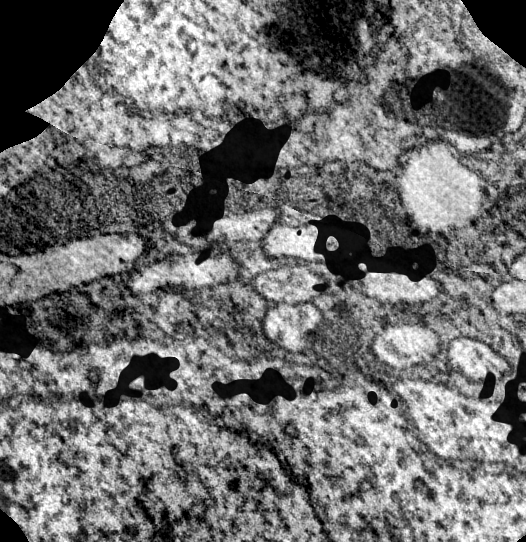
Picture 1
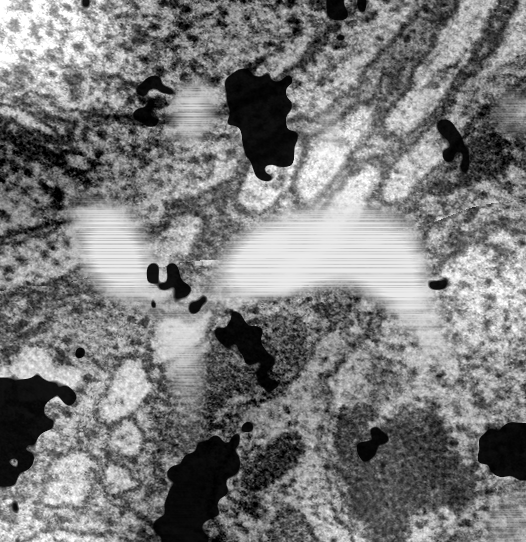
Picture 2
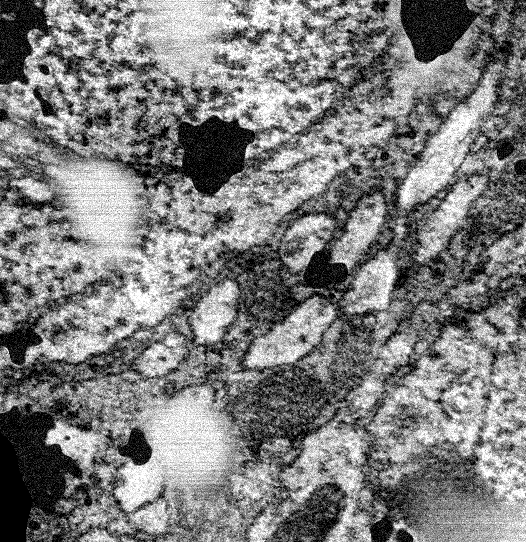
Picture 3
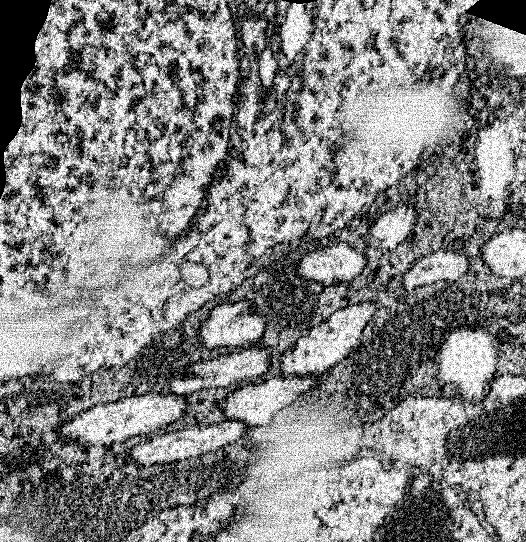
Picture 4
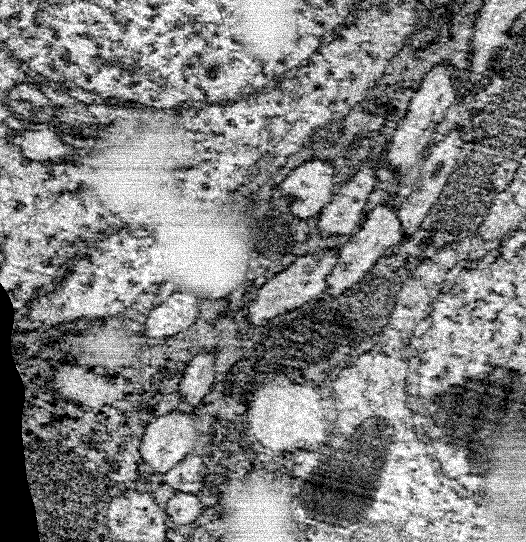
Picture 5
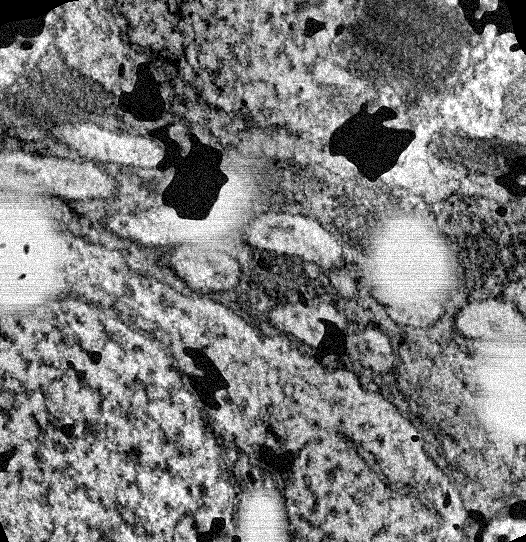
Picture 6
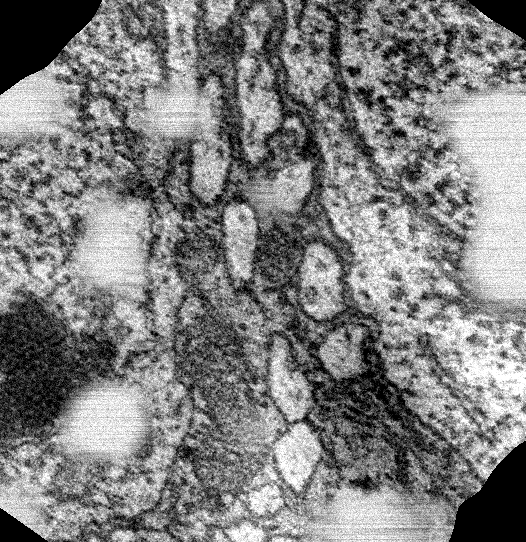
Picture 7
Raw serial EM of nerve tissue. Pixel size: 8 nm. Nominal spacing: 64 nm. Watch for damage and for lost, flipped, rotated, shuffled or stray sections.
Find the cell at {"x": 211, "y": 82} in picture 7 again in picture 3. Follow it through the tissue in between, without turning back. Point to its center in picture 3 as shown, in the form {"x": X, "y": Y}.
{"x": 372, "y": 287}

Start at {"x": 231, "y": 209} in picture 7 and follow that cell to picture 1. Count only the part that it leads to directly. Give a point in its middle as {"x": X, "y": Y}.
{"x": 385, "y": 280}

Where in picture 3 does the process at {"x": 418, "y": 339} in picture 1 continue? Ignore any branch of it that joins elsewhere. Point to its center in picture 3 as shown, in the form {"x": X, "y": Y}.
{"x": 214, "y": 315}

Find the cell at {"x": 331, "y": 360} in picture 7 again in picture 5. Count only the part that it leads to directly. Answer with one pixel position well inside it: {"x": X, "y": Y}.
{"x": 182, "y": 309}

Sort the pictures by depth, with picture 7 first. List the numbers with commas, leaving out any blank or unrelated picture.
7, 2, 6, 3, 4, 5, 1

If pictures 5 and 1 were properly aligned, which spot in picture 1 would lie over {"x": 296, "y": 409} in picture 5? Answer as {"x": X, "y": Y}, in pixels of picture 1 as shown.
{"x": 428, "y": 187}

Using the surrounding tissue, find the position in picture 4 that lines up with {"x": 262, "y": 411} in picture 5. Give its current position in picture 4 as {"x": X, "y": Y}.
{"x": 469, "y": 335}

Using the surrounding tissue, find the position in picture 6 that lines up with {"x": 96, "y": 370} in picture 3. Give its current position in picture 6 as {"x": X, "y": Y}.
{"x": 421, "y": 407}

